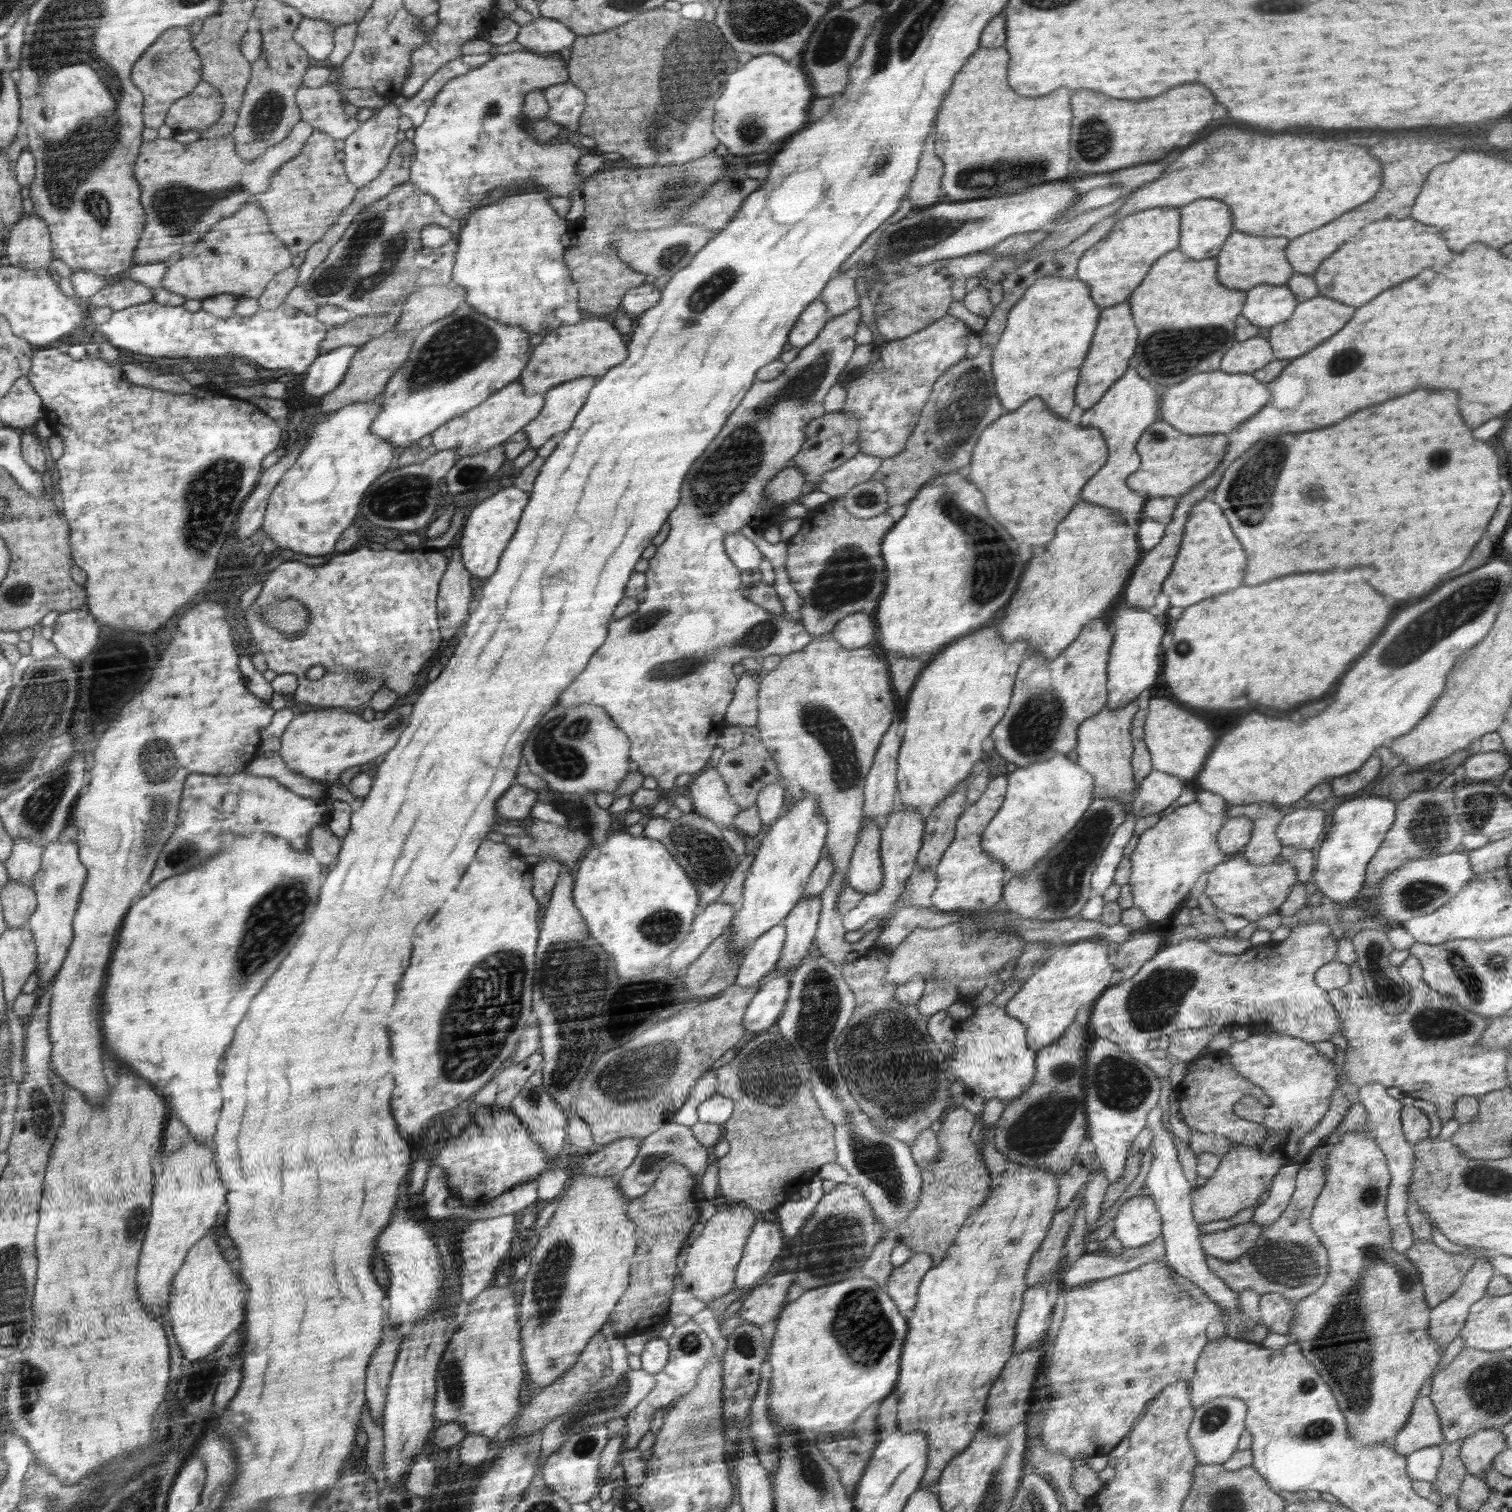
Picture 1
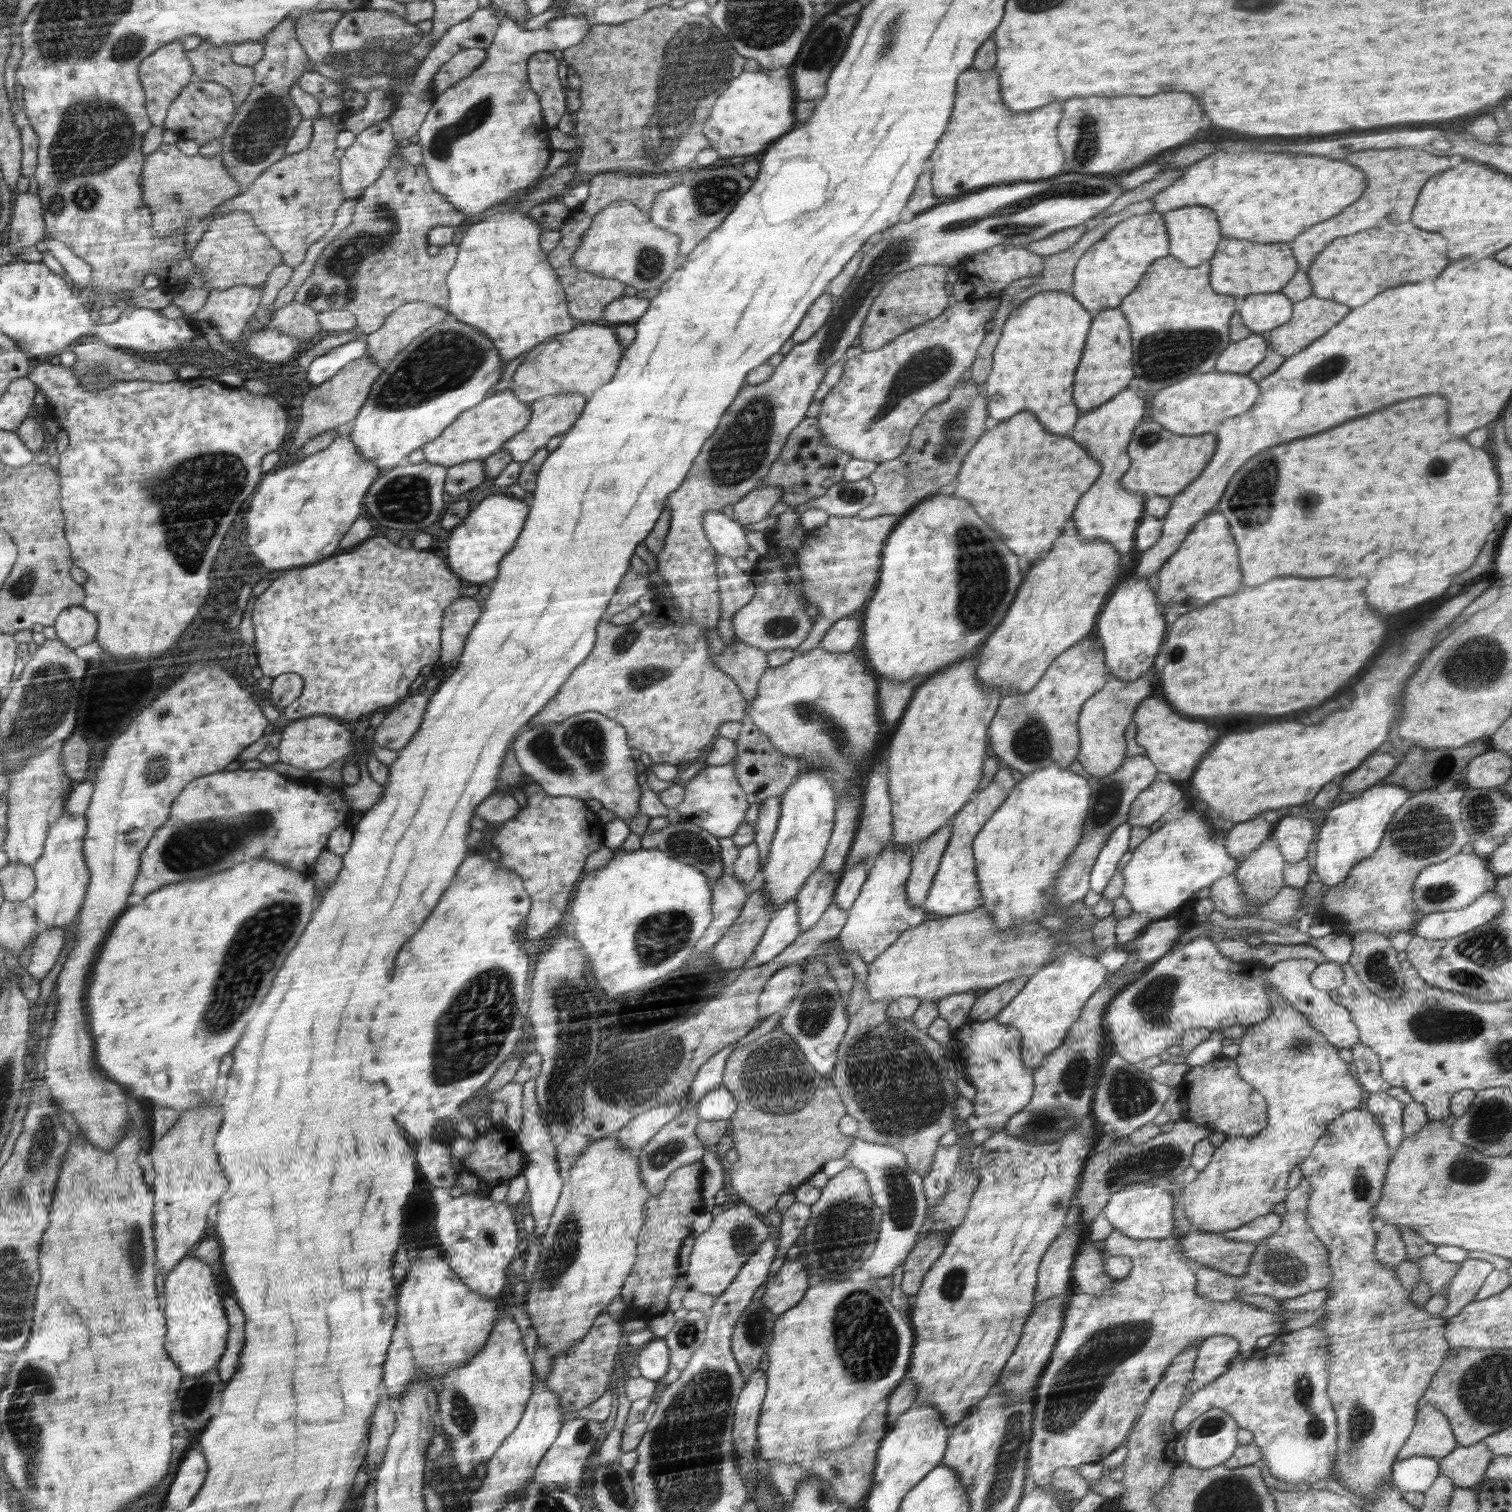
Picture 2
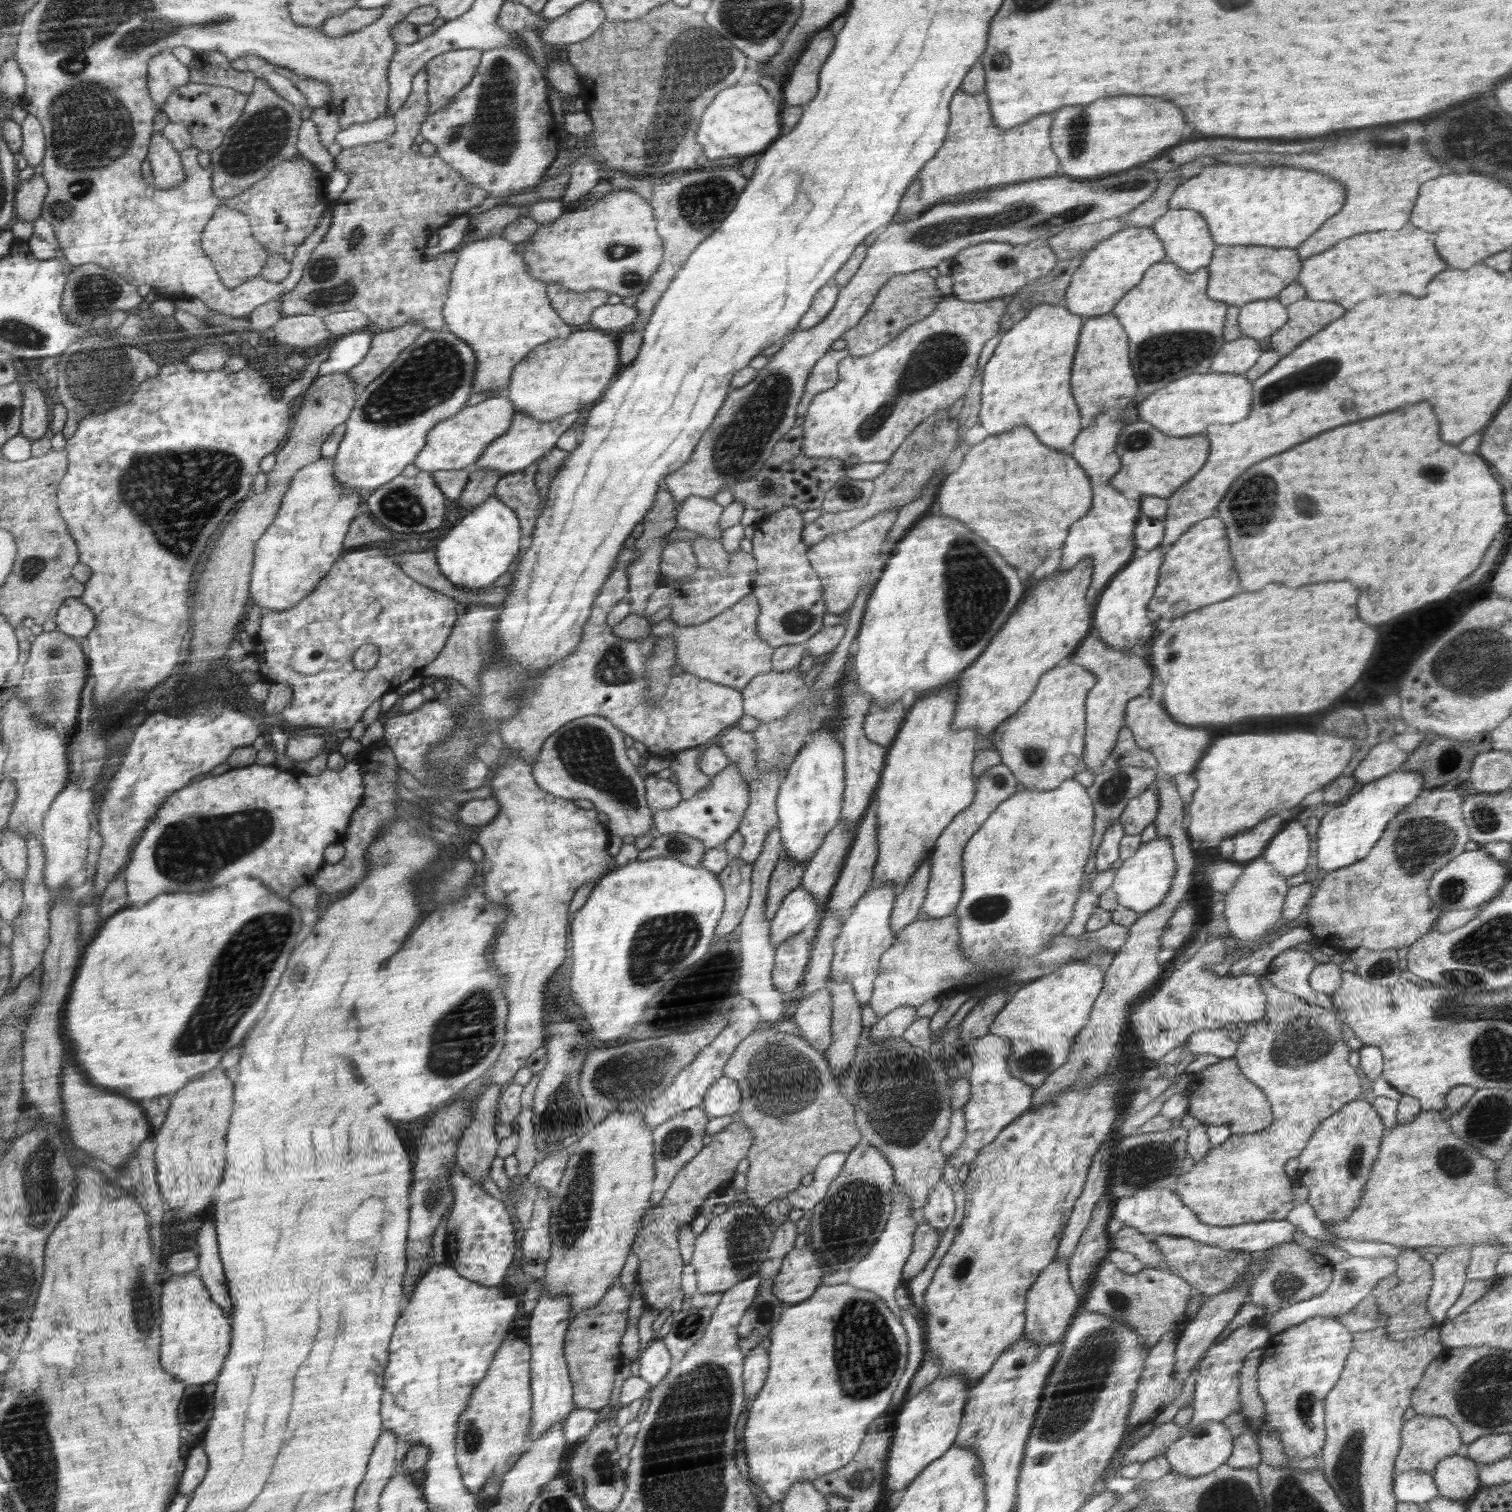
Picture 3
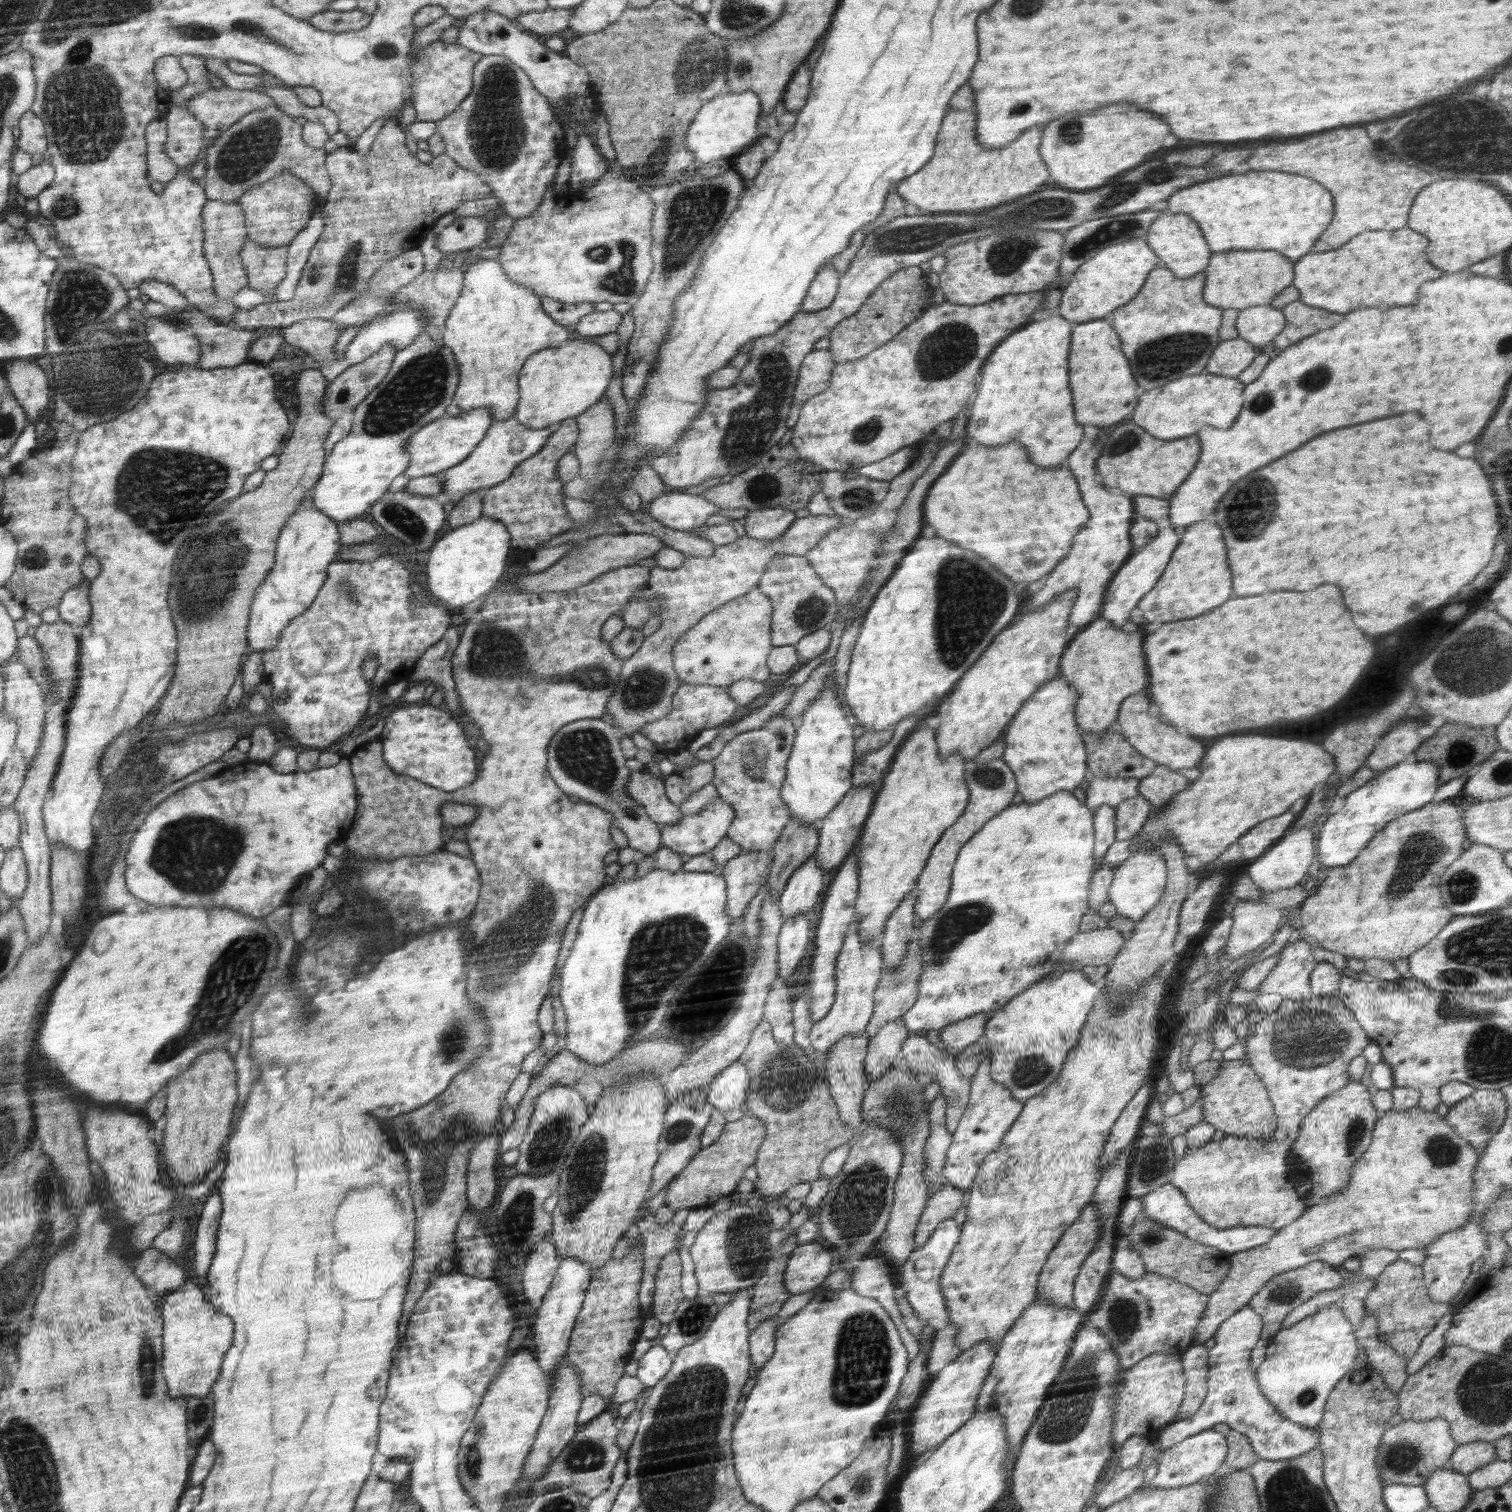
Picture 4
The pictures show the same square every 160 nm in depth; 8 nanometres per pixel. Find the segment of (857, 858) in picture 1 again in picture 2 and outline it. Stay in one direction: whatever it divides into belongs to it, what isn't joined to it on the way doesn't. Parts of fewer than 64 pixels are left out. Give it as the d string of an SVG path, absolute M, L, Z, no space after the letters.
M860 861L854 867L848 867L847 871L840 877L837 889L833 896L833 902L842 910L850 910L856 897L860 894L864 882L869 876L869 865L866 861Z

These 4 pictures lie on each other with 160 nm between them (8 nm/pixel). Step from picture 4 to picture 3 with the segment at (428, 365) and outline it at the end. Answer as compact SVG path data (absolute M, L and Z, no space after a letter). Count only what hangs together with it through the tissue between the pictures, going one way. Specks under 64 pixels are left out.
M446 326L440 330L422 332L376 381L372 381L357 396L355 407L346 422L345 435L333 456L335 480L345 488L355 488L366 496L395 479L408 464L415 462L419 452L426 446L428 431L464 408L475 387L476 368L478 360L475 360L471 345L448 331Z

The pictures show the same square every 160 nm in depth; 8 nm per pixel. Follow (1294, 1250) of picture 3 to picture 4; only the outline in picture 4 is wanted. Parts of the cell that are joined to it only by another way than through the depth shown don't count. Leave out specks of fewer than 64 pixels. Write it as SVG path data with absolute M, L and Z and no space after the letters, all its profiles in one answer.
M1316 1260L1316 1262L1310 1262L1304 1267L1274 1276L1248 1301L1248 1306L1253 1308L1263 1320L1260 1339L1271 1340L1281 1329L1280 1324L1282 1324L1282 1320L1294 1308L1310 1300L1312 1296L1318 1294L1318 1292L1322 1292L1322 1290L1336 1289L1341 1285L1342 1277L1338 1274L1336 1268L1328 1265L1327 1262L1322 1262L1322 1260Z

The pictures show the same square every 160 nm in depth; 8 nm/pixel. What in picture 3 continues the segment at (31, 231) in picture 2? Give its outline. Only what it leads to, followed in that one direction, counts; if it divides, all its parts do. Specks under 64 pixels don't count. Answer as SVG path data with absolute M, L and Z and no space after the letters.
M44 174L32 176L27 181L23 181L17 196L18 219L34 223L34 220L42 217L49 188L49 180Z

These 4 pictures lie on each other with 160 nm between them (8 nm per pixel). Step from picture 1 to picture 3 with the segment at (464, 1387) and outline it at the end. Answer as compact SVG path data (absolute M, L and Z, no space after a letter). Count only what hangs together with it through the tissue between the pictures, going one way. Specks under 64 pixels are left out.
M513 1332L506 1337L499 1351L496 1352L493 1362L490 1363L486 1376L472 1392L467 1410L458 1419L455 1438L456 1460L458 1460L458 1468L462 1470L462 1484L472 1494L480 1494L490 1478L502 1479L525 1452L533 1418L533 1392L530 1392L530 1348L531 1346L520 1338L520 1332Z

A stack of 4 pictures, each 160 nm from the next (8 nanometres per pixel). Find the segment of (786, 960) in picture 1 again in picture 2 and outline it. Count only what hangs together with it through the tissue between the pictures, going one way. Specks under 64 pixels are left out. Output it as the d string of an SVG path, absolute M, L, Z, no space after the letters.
M818 868L799 888L794 899L798 905L801 934L812 928L826 908L833 903L833 896L839 879L840 877L828 874L828 872Z

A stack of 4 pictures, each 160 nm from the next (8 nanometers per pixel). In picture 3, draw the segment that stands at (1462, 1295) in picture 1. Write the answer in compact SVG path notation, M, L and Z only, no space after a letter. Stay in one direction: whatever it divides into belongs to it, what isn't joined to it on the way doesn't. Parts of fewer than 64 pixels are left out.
M1476 1244L1471 1248L1471 1259L1466 1268L1466 1282L1468 1280L1489 1280L1496 1277L1496 1263L1504 1255L1504 1248L1498 1244Z

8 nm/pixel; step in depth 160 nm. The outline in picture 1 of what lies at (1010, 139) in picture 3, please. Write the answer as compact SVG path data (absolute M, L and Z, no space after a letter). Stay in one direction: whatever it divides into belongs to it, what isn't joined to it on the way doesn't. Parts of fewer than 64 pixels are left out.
M1004 46L1000 48L982 48L975 52L965 64L959 74L955 78L955 86L952 86L947 92L941 110L939 111L939 119L936 120L936 140L935 155L943 160L943 163L948 164L948 170L944 171L943 187L945 195L950 200L974 200L976 198L988 198L988 196L1002 196L1002 194L1012 194L1012 192L1022 192L1030 186L1042 184L1042 182L1050 182L1050 180L1060 180L1060 176L1064 178L1068 174L1068 164L1070 164L1070 156L1068 156L1068 140L1070 140L1070 132L1072 132L1072 110L1070 110L1070 96L1074 94L1068 88L1062 88L1058 92L1051 92L1046 96L1037 96L1030 98L1029 96L1022 96L1014 92L1007 83L1007 68L1010 54Z

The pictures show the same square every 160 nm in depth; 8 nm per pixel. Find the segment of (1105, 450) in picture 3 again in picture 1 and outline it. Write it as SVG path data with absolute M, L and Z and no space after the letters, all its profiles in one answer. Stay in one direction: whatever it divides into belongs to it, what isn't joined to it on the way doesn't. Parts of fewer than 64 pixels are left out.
M1132 362L1122 379L1116 381L1106 394L1080 418L1083 426L1099 428L1105 438L1108 456L1106 464L1084 485L1080 500L1091 502L1104 508L1116 510L1118 514L1128 518L1142 518L1143 494L1133 491L1127 485L1127 478L1140 466L1140 457L1135 446L1140 436L1148 426L1157 420L1158 396L1154 384L1138 376Z

